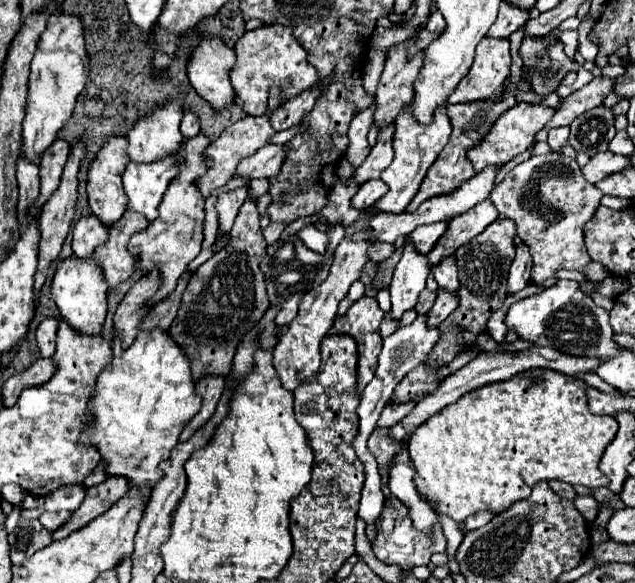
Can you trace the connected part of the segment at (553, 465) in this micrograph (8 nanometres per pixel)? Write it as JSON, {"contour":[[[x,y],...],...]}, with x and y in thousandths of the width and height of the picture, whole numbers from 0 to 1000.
{"contour":[[[830,633],[824,640],[817,640],[814,647],[805,647],[798,654],[786,654],[786,657],[773,657],[773,660],[764,660],[764,664],[754,664],[754,667],[745,667],[739,674],[732,674],[729,681],[720,684],[720,691],[710,691],[704,695],[701,702],[694,702],[691,708],[685,708],[682,715],[676,715],[676,722],[663,726],[654,743],[647,746],[647,791],[650,791],[650,801],[654,801],[654,832],[657,839],[688,859],[688,880],[694,883],[704,883],[710,887],[713,894],[726,897],[732,894],[739,883],[751,880],[751,877],[776,877],[776,880],[789,880],[795,873],[802,873],[811,859],[824,856],[824,852],[833,852],[833,842],[836,835],[846,828],[846,825],[868,825],[868,822],[883,822],[896,832],[921,832],[921,835],[953,835],[959,828],[959,822],[943,808],[943,787],[946,787],[946,777],[953,774],[953,767],[965,756],[972,743],[972,722],[959,712],[934,712],[924,698],[924,660],[912,650],[912,647],[899,647],[899,643],[887,643],[887,640],[877,640],[877,636],[868,636],[868,633]]]}

